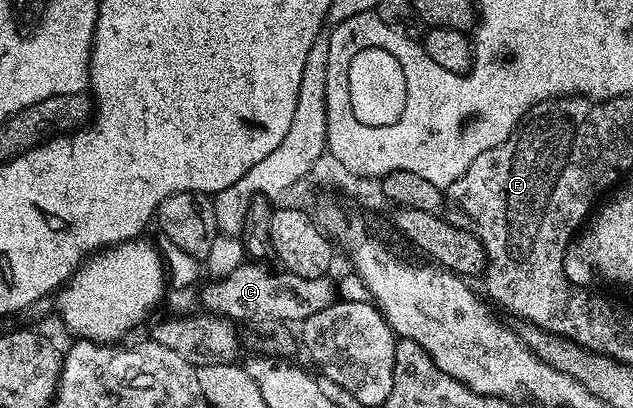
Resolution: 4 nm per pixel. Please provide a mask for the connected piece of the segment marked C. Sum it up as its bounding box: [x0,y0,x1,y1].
[202,264,336,324]

